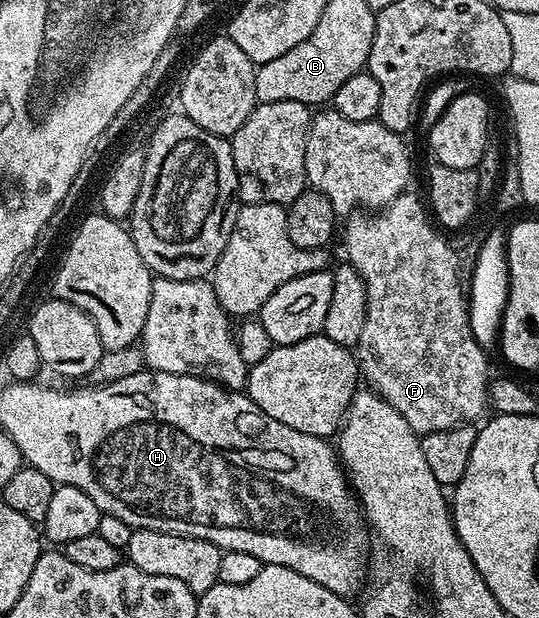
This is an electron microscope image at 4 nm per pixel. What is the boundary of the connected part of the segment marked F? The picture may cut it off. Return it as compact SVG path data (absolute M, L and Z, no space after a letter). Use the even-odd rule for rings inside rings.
M405 191L370 215L346 218L347 230L343 233L346 260L361 275L367 292L365 327L357 346L362 376L371 380L370 388L387 400L416 435L478 422L478 417L489 409L489 357L478 345L470 326L465 285L459 282L459 261L420 201L411 191Z

